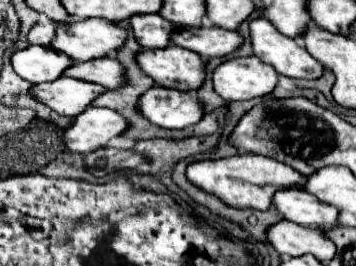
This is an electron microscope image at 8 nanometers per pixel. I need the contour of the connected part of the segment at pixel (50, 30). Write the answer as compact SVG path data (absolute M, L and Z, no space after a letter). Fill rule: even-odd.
M36 24L32 26L32 30L28 32L28 42L30 44L40 44L40 46L48 46L50 40L52 40L52 34L54 34L54 24Z

